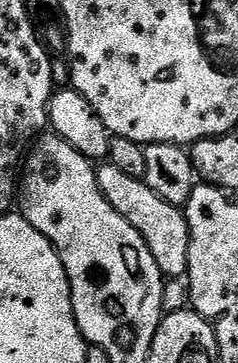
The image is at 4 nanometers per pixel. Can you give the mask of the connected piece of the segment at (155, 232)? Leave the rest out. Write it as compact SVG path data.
M101 163L96 166L97 182L99 191L143 235L151 255L155 255L155 263L159 263L159 271L166 279L181 279L189 272L189 248L191 247L191 235L189 234L189 224L185 218L185 210L180 205L167 203L167 199L159 199L151 187L147 187L145 181L131 179L131 175L126 175L119 171L119 167L108 163Z

